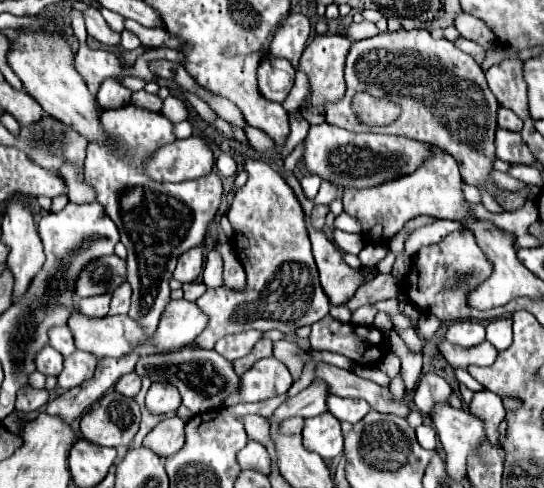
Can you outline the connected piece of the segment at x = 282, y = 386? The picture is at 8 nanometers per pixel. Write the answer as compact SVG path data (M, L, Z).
M266 357L254 363L252 369L248 369L240 377L238 391L230 393L224 399L224 407L232 407L238 403L256 403L264 401L276 395L284 395L292 385L292 375L286 369L286 365L274 357Z

